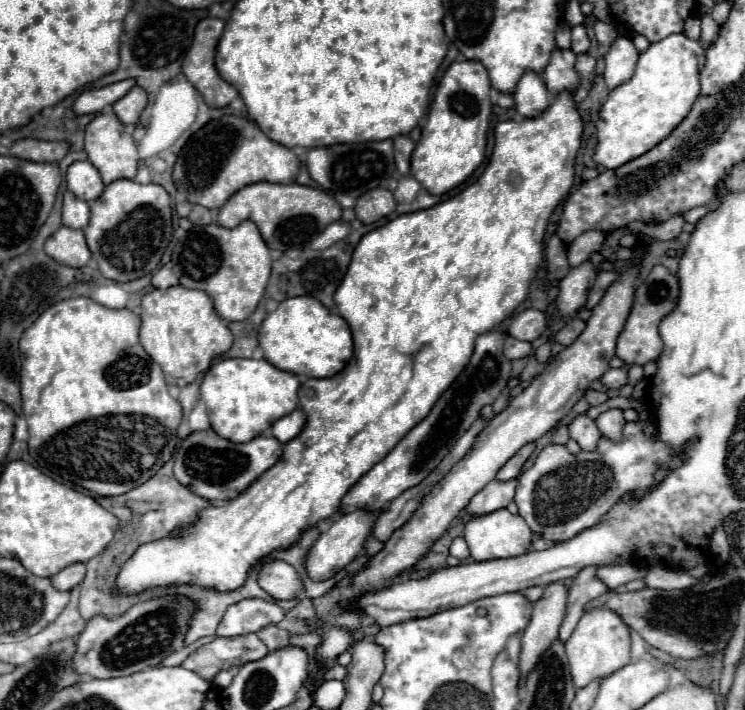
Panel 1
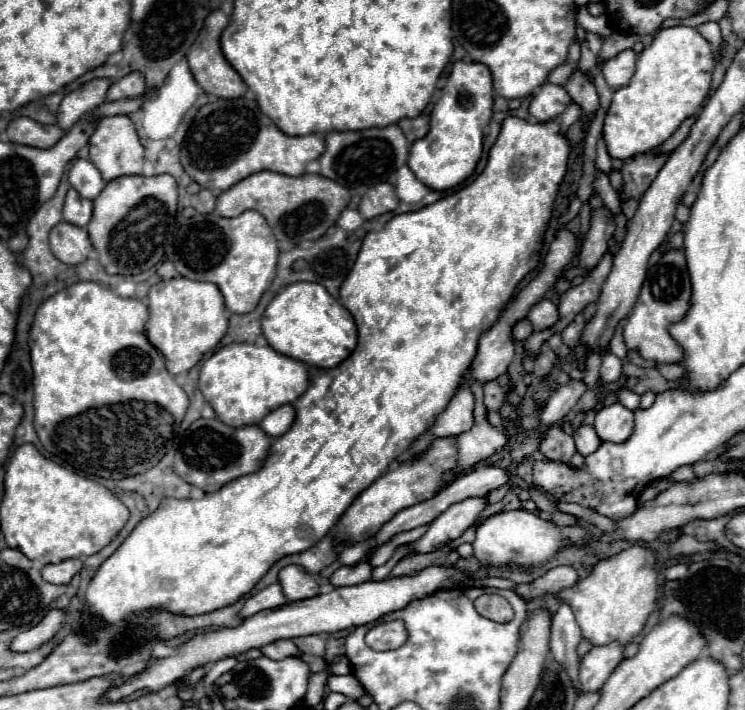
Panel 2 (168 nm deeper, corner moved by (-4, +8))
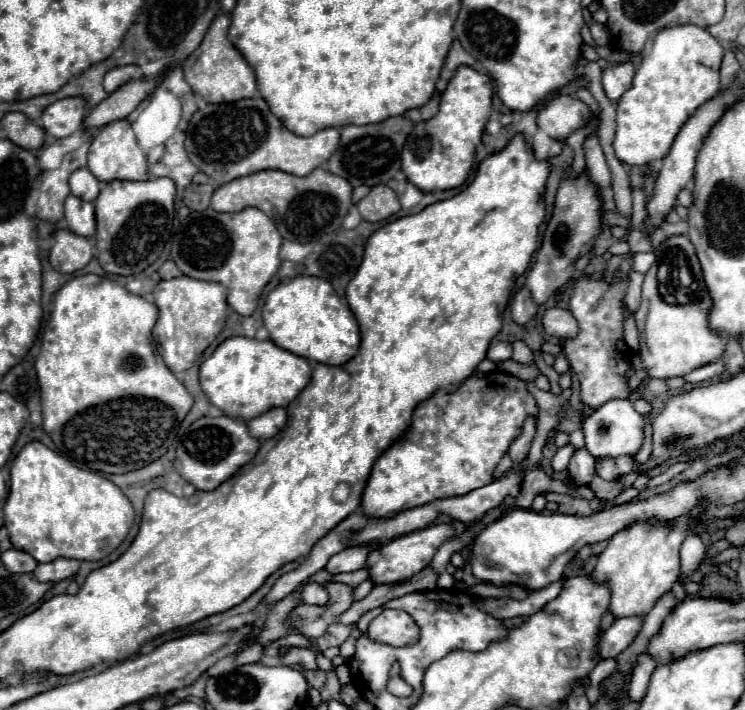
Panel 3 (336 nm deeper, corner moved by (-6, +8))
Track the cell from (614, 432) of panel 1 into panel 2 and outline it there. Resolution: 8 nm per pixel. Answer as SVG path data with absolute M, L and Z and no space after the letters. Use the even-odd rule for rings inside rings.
M620 402L604 406L594 420L594 430L602 442L626 442L634 430L634 412Z

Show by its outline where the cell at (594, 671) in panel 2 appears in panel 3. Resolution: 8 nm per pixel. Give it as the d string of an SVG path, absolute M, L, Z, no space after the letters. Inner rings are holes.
M642 616L614 620L614 624L598 640L598 648L596 648L598 656L616 658L622 650L626 650L632 644L640 628L642 628Z

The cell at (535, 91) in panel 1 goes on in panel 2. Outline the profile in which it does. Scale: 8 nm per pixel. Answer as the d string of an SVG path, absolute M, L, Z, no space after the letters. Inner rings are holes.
M546 82L532 96L530 116L536 118L536 122L548 122L558 118L568 104L572 104L572 98L568 96L568 92L562 86Z

